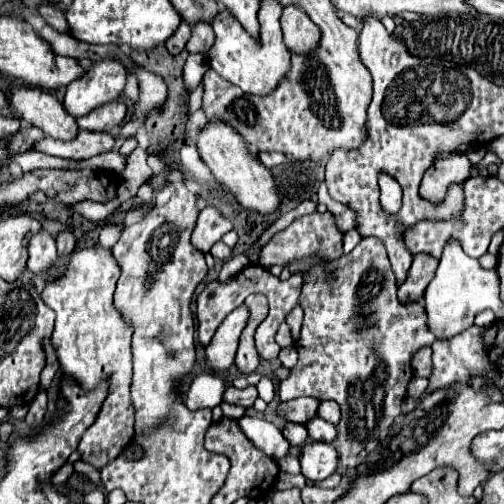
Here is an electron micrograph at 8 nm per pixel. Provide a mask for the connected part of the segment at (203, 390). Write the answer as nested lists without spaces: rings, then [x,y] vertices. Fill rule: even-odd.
[[[202,373],[192,381],[186,393],[186,407],[192,411],[206,407],[212,409],[220,405],[222,393],[224,393],[224,381],[214,373]]]

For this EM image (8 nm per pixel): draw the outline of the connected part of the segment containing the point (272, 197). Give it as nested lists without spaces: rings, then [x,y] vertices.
[[[220,121],[210,123],[208,129],[200,131],[200,135],[198,135],[198,151],[200,151],[202,161],[214,173],[214,177],[222,185],[226,185],[228,191],[236,197],[240,207],[252,209],[260,215],[270,215],[270,213],[278,211],[280,197],[276,193],[276,185],[274,185],[270,169],[266,169],[260,161],[256,161],[250,155],[246,143],[242,141],[242,137],[232,127],[228,127],[226,123],[220,123]]]

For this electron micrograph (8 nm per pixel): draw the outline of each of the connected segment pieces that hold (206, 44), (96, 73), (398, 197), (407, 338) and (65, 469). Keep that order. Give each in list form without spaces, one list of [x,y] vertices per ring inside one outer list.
[[[198,23],[192,29],[192,37],[190,37],[186,49],[188,49],[188,53],[200,53],[206,57],[208,49],[212,49],[212,45],[214,45],[214,39],[216,37],[212,33],[212,27],[206,23]]]
[[[96,61],[84,77],[72,81],[66,87],[64,95],[64,109],[72,117],[80,119],[90,111],[116,101],[126,85],[126,69],[116,61]]]
[[[380,175],[380,205],[384,207],[386,213],[398,213],[402,205],[402,189],[394,177]]]
[[[362,237],[362,241],[336,261],[320,263],[312,267],[304,277],[300,295],[300,307],[304,309],[304,323],[300,339],[296,341],[298,363],[292,367],[292,375],[278,385],[282,402],[302,396],[316,397],[320,401],[332,399],[342,407],[342,419],[338,423],[338,439],[334,447],[340,455],[338,473],[350,481],[354,477],[358,453],[366,443],[376,439],[382,429],[400,415],[400,403],[406,397],[406,385],[412,379],[410,357],[424,345],[432,345],[436,337],[426,327],[426,311],[422,303],[400,303],[396,297],[396,279],[386,257],[382,241],[376,237]]]
[[[66,463],[52,476],[51,482],[54,486],[61,485],[65,483],[74,473],[75,470],[73,465],[71,463]]]

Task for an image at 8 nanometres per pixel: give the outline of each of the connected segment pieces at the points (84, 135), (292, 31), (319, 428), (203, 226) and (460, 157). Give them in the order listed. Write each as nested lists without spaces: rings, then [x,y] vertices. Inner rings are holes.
[[[78,131],[78,137],[74,141],[54,141],[46,137],[36,145],[38,151],[68,159],[88,159],[100,153],[108,153],[114,147],[116,137],[112,133],[92,133],[92,131]]]
[[[284,7],[282,11],[282,33],[284,43],[290,53],[312,53],[316,45],[320,45],[320,29],[318,25],[298,7]]]
[[[314,417],[312,421],[306,423],[306,429],[308,429],[308,435],[314,439],[314,441],[320,441],[320,443],[334,443],[336,439],[336,425],[320,419],[320,417]]]
[[[204,207],[192,231],[192,245],[194,249],[200,249],[200,253],[208,253],[210,247],[216,241],[220,241],[220,237],[230,229],[232,229],[232,223],[228,219],[224,219],[216,209]]]
[[[452,153],[448,157],[436,159],[430,165],[430,169],[424,171],[420,195],[432,203],[438,203],[442,201],[446,187],[450,183],[460,183],[468,179],[468,171],[470,171],[470,161],[464,153]]]

